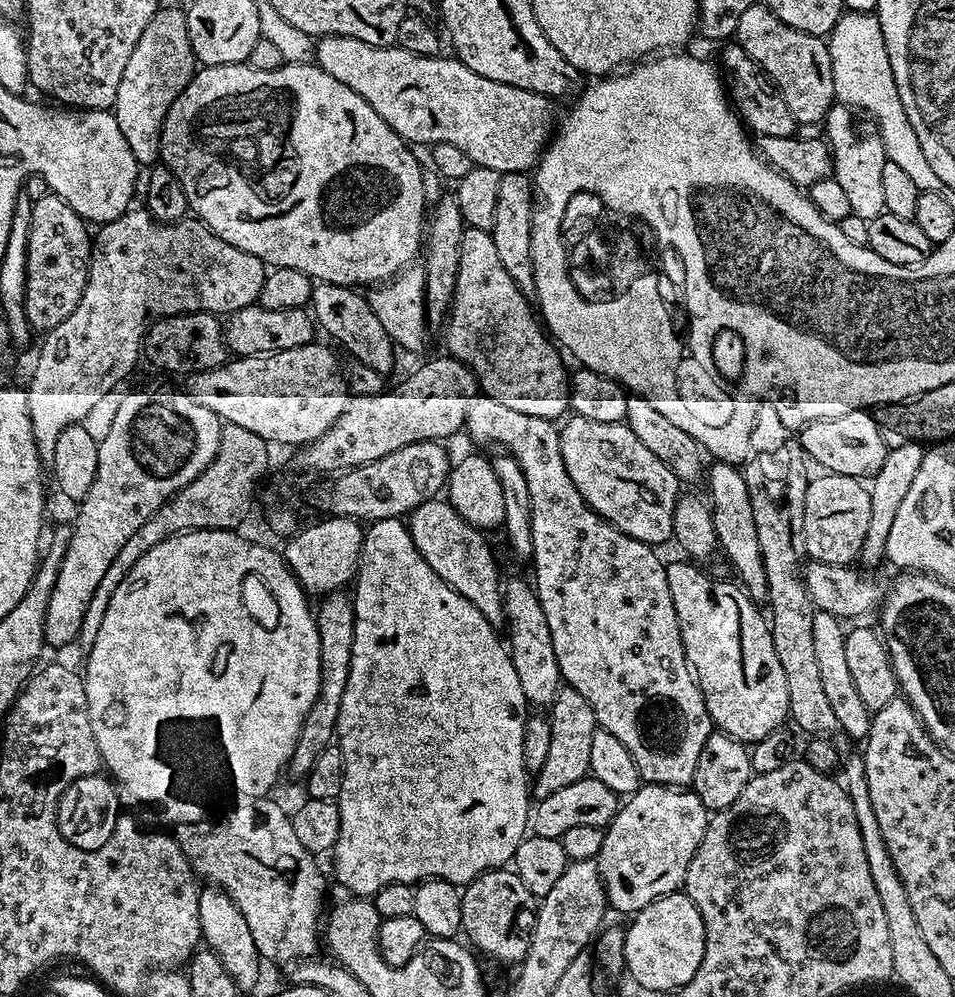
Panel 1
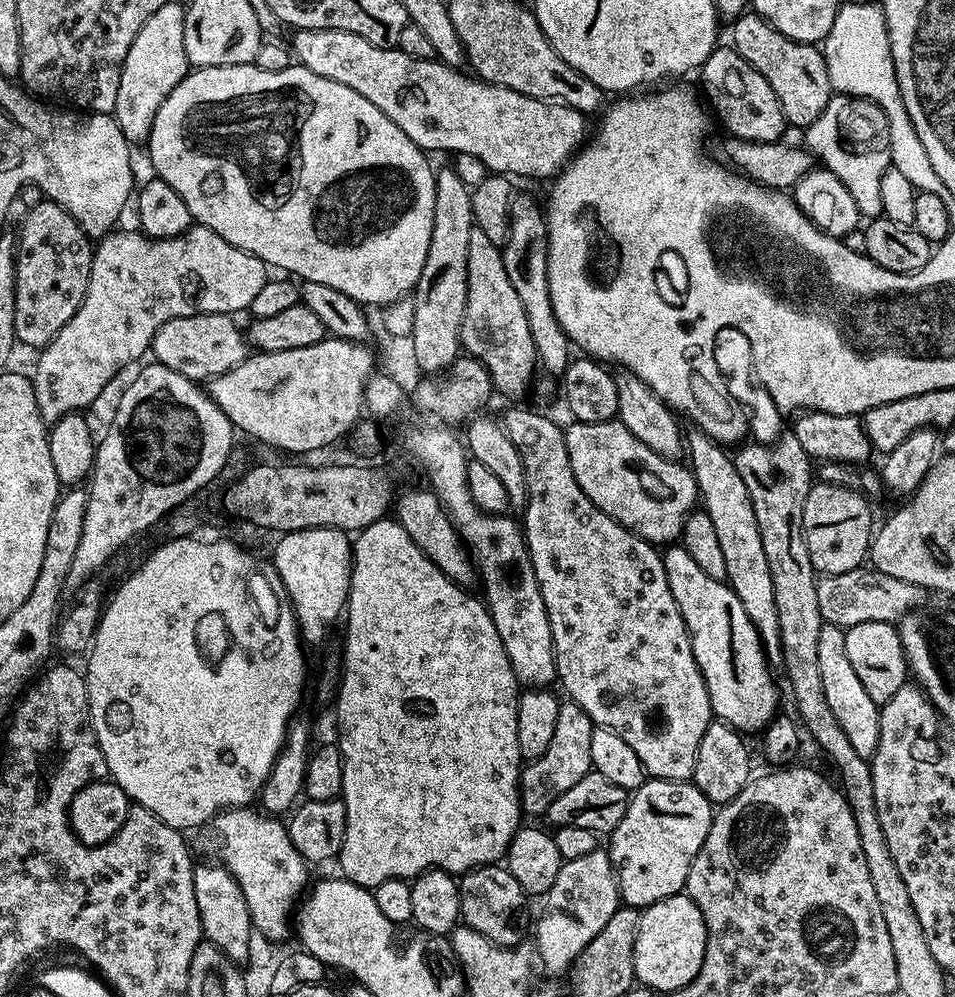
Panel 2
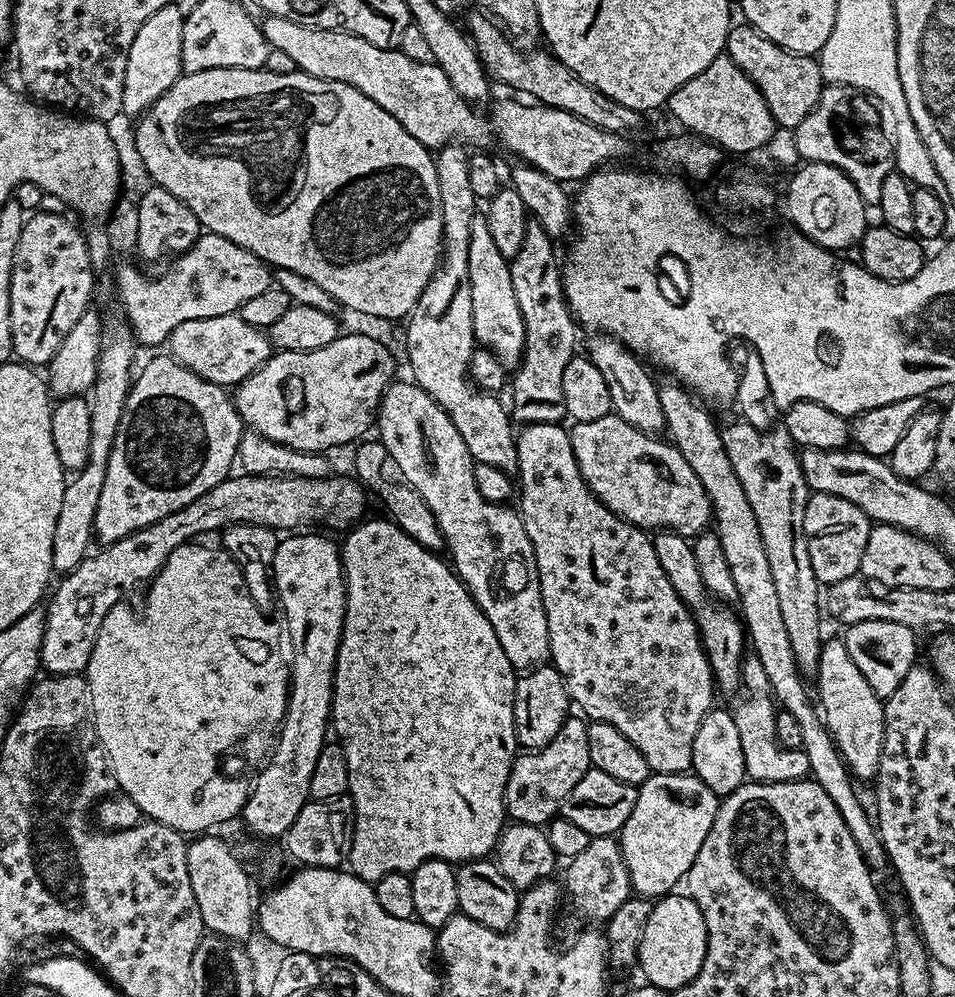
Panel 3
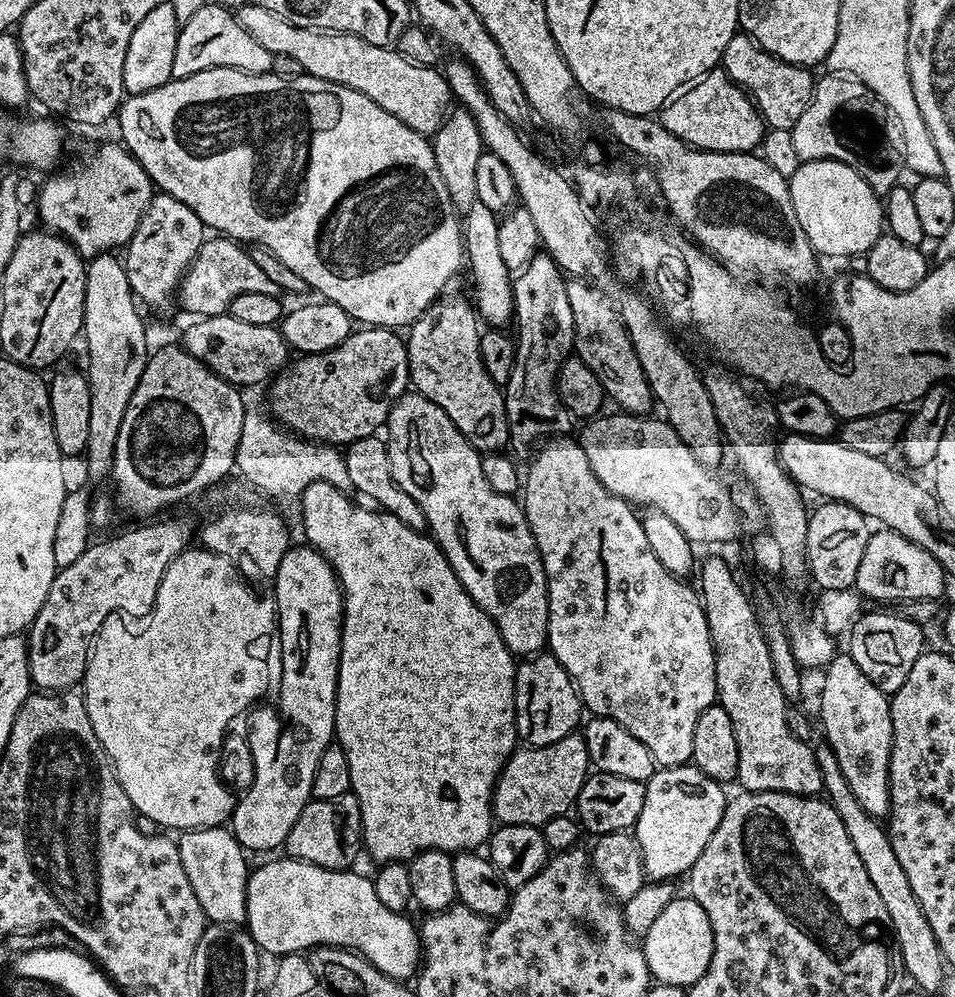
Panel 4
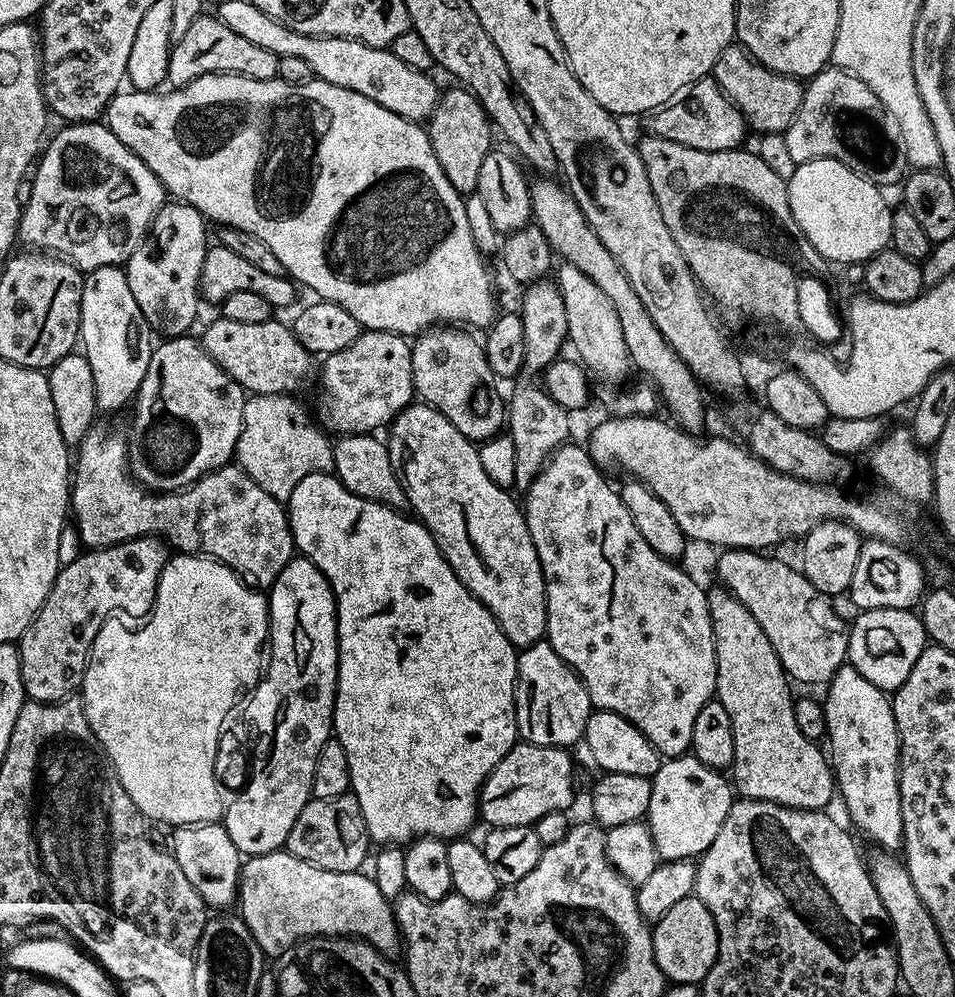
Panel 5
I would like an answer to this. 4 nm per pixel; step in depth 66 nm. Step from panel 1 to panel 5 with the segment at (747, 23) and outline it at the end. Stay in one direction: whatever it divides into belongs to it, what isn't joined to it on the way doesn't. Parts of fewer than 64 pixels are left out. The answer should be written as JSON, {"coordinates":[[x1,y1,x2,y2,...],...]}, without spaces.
{"coordinates":[[739,42,728,44,726,50,718,54,718,62,714,62,710,75,744,115,745,125,757,134,787,132,804,101,805,85,797,77,783,76,762,66]]}

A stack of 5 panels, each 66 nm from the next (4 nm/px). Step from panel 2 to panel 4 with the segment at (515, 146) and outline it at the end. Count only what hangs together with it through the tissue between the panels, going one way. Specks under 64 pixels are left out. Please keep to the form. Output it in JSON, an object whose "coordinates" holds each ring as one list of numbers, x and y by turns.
{"coordinates":[[251,2,241,3,234,12,237,22,270,55,286,54,301,66,302,73,341,84,366,94,382,110,394,114,398,122,410,126,418,135,431,137,450,111,450,93,443,71,426,66,414,66,406,62,392,48,379,48,347,32,325,32,319,28,294,26,286,22,282,14,266,10,266,6,254,6]]}

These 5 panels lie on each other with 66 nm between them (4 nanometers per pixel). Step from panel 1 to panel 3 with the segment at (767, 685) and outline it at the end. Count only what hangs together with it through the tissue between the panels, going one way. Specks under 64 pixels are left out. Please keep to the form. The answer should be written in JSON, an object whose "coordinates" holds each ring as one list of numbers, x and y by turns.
{"coordinates":[[664,530,653,539,652,545,658,554,658,563,666,573,666,578,670,578,670,586,674,586,678,598,682,598,682,602,696,619,696,627,700,629,700,639,704,642,704,652,708,656,708,664,712,667,719,691,721,688,724,692,735,693,742,684,740,669,744,667,746,659,746,633,741,617,733,609,732,613,727,603,710,595,702,582,702,574,698,574,698,562,694,562,691,543,685,537,679,536,677,532]]}

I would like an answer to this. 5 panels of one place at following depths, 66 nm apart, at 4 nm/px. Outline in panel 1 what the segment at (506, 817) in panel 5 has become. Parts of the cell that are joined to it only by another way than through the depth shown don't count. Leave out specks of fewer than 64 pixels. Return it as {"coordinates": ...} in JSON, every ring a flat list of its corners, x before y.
{"coordinates":[[561,686,550,705,550,719,550,750,546,753,546,762,542,762,542,770,535,773,534,783,530,788,531,795,536,800,546,798,554,794,554,790,562,790,562,786,570,786,570,782,578,782,589,775,590,746,598,727,590,702,586,702,586,698,578,694,578,690,567,686]]}

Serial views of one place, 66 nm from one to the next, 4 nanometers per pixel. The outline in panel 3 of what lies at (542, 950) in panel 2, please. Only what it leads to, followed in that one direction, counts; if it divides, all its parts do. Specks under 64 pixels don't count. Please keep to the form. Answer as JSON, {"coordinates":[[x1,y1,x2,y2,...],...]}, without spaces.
{"coordinates":[[593,836,586,850,567,861,562,888,572,899,576,912,584,920,607,922,616,910,633,895,630,874,622,858,620,842,616,836]]}

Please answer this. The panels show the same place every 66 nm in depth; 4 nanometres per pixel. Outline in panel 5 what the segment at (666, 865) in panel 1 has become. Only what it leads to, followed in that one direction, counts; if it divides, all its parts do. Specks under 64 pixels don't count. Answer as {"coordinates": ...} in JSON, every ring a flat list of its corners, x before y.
{"coordinates":[[691,754,665,759,650,777,650,806,646,823,661,861,692,860,703,856,710,842,718,838,726,814,734,803,734,788,727,775,708,768]]}

